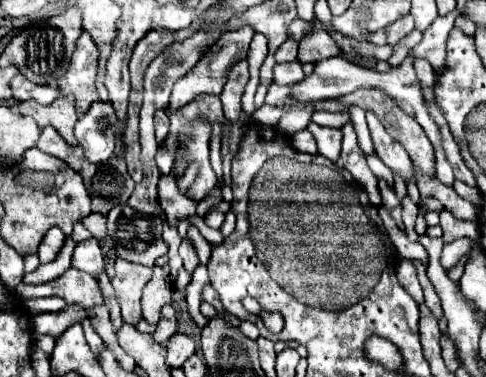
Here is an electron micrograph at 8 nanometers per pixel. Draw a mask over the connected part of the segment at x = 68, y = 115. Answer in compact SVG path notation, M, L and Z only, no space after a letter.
M58 96L52 104L42 106L38 102L30 102L30 116L38 122L40 128L44 126L54 126L58 134L70 144L76 146L76 136L74 136L74 124L78 120L78 112L74 108L74 98L72 96Z

